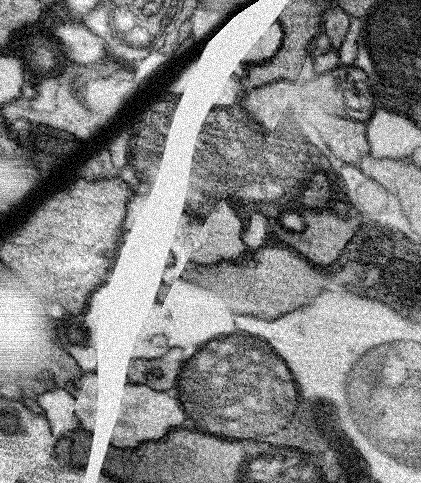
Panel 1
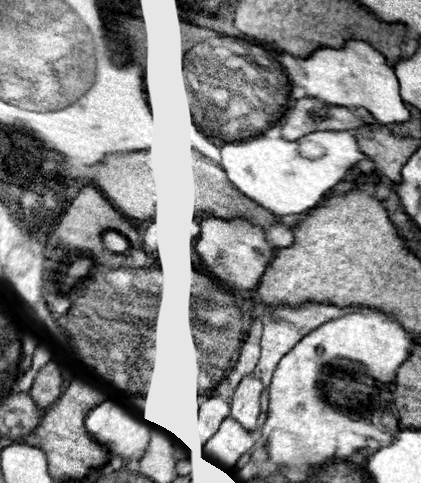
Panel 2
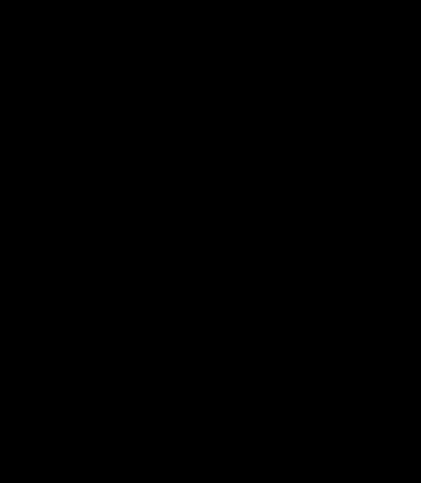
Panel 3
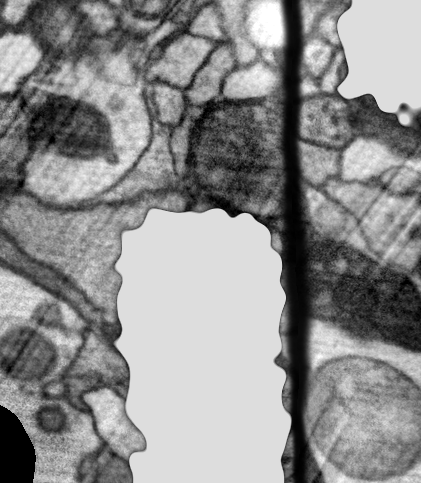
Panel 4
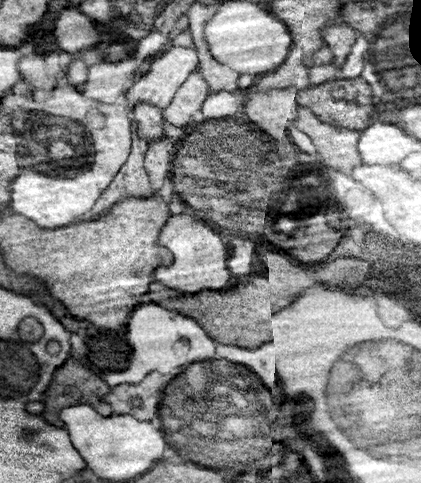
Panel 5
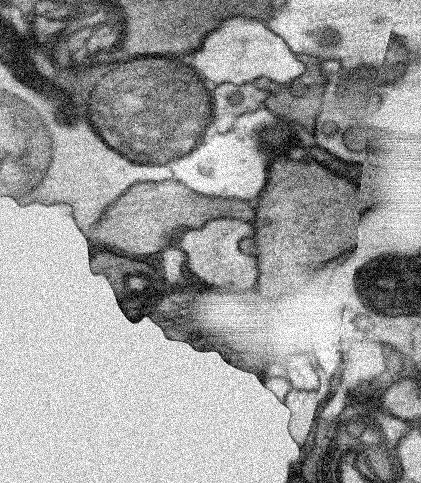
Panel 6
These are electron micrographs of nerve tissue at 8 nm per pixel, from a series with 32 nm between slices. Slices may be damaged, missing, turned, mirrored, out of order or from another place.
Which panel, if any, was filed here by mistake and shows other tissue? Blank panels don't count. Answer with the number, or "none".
none

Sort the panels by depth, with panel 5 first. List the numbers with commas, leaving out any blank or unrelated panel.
5, 6, 1, 4, 2

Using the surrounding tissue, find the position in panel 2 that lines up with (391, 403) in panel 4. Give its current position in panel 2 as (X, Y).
(3, 64)

